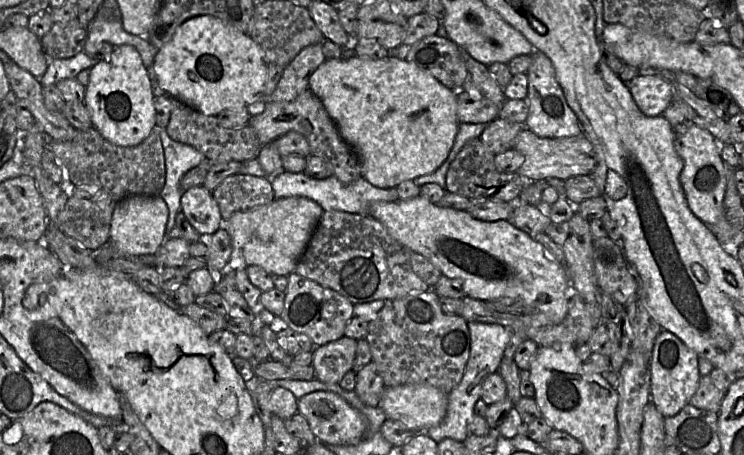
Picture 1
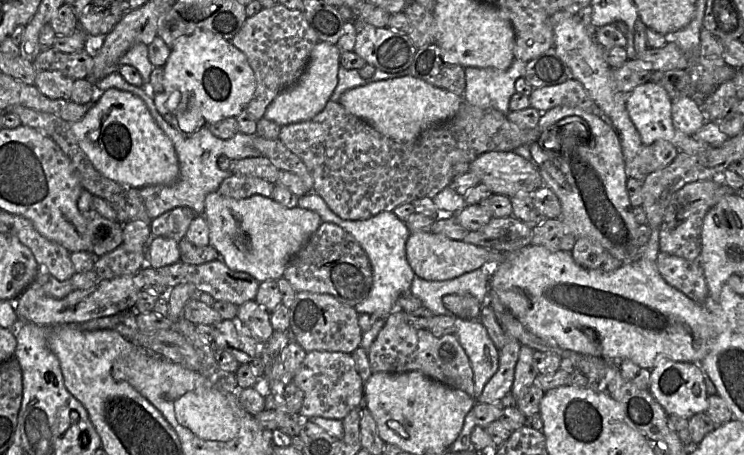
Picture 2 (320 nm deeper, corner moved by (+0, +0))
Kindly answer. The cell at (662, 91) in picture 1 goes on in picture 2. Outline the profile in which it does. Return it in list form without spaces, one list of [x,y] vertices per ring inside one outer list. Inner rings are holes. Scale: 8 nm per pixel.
[[[651,81],[637,86],[626,95],[626,109],[640,135],[643,145],[647,146],[658,140],[666,140],[672,143],[679,151],[689,154],[699,154],[707,149],[714,148],[695,136],[688,136],[674,127],[672,101],[665,88]]]

